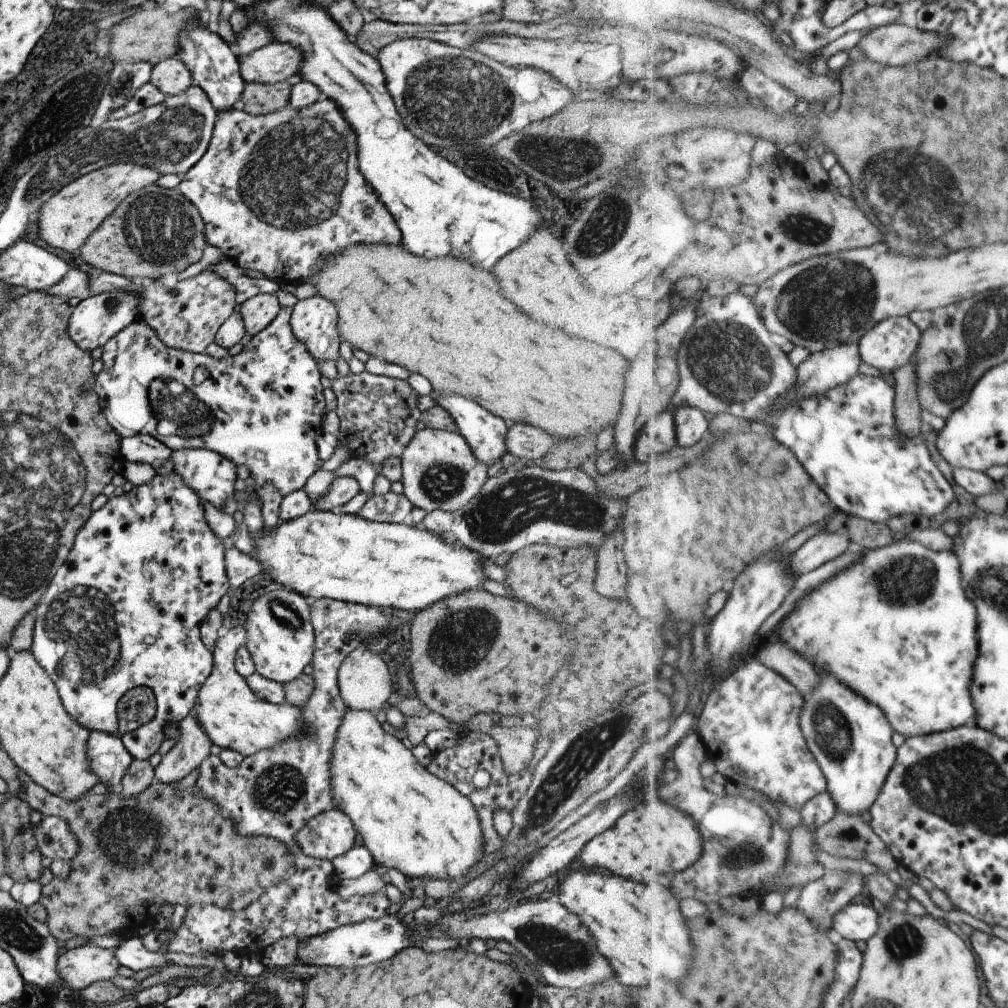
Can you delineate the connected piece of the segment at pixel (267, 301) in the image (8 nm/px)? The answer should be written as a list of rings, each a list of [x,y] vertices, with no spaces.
[[[259,293],[244,300],[238,307],[246,334],[253,336],[277,316],[281,306],[274,294]]]

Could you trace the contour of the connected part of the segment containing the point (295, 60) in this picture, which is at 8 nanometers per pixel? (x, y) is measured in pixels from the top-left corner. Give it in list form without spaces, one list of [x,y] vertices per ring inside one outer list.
[[[269,42],[236,59],[244,83],[272,85],[296,74],[302,52],[287,43]]]

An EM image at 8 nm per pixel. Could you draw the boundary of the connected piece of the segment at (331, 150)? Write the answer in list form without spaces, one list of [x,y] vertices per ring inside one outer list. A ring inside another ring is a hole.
[[[331,100],[311,103],[309,106],[293,110],[289,105],[272,113],[251,116],[239,107],[216,113],[212,135],[205,149],[205,154],[184,174],[182,181],[176,185],[176,189],[198,210],[203,221],[203,236],[206,244],[215,246],[225,259],[233,261],[241,270],[253,270],[261,272],[272,281],[281,284],[306,282],[306,278],[314,275],[318,268],[326,261],[327,257],[333,257],[335,253],[342,253],[343,249],[349,249],[357,244],[399,244],[402,242],[401,233],[394,218],[385,210],[381,201],[377,198],[369,183],[359,174],[357,160],[355,160],[355,136],[335,104]]]

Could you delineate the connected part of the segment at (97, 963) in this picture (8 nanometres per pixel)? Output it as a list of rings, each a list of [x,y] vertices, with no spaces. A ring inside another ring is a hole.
[[[82,945],[57,957],[56,971],[65,987],[79,994],[95,981],[105,981],[117,974],[119,964],[111,949]]]

